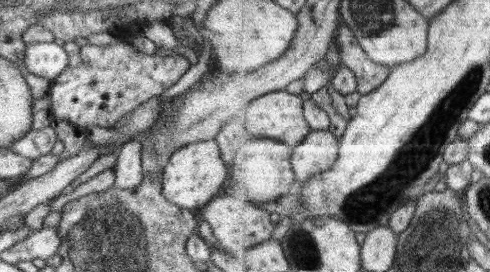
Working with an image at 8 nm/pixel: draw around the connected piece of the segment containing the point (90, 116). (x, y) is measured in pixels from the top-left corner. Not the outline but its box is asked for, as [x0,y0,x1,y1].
[49,40,191,133]

